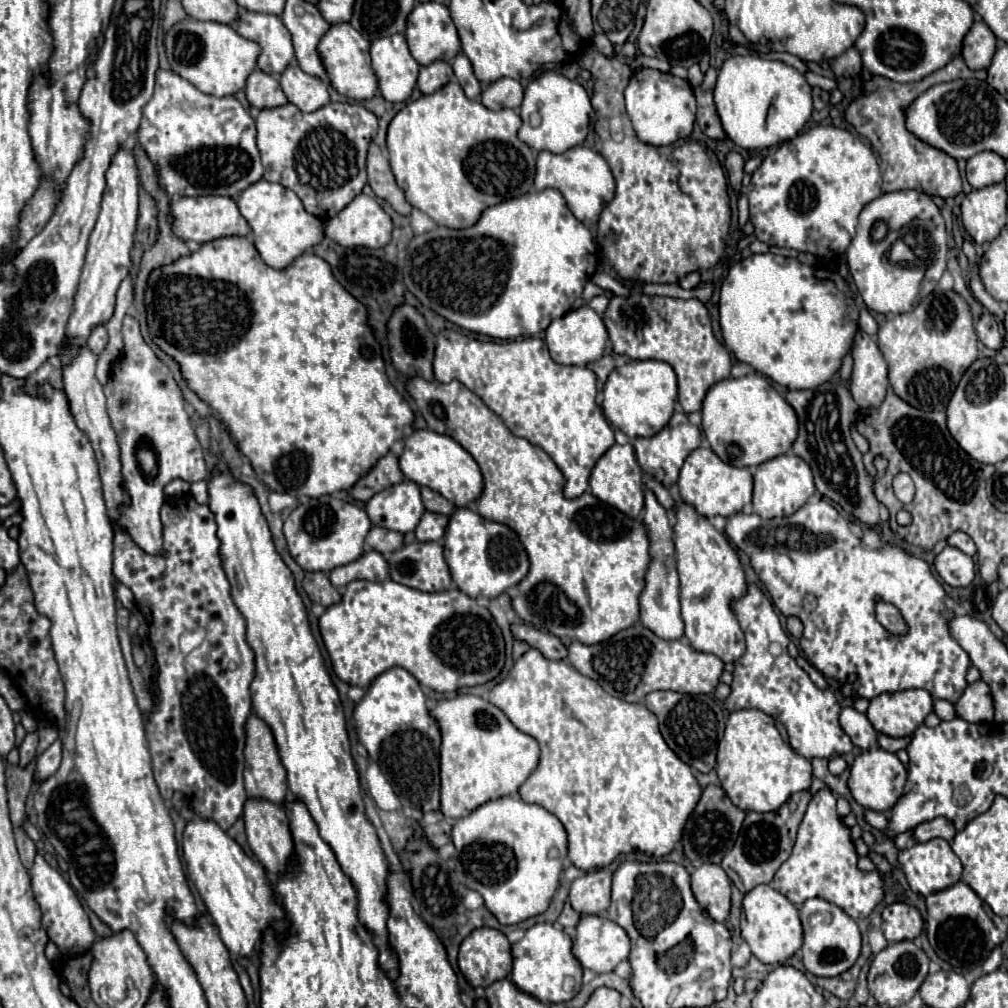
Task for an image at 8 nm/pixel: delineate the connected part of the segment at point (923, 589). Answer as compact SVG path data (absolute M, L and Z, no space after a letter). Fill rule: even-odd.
M825 498L815 500L815 502L807 502L807 504L801 506L793 516L773 518L773 520L763 520L763 518L759 518L757 514L743 514L743 512L737 512L737 514L729 516L727 528L725 528L727 536L737 544L737 548L743 550L743 552L749 556L751 566L753 566L755 574L759 576L759 580L765 584L765 588L767 588L767 592L769 592L773 604L775 604L785 616L797 616L797 618L803 622L805 630L803 630L803 636L801 636L799 644L801 644L803 652L807 654L809 662L811 662L823 676L835 678L835 680L839 680L841 684L845 684L845 682L847 682L847 676L849 676L851 672L855 672L855 674L857 674L857 680L855 680L851 686L853 686L853 690L855 690L855 694L857 694L859 698L867 698L867 700L871 700L871 698L875 698L875 696L879 696L879 694L883 694L883 692L897 692L897 690L907 690L907 688L923 688L923 690L929 690L929 694L931 694L933 698L949 700L949 702L955 704L955 702L961 698L961 692L965 692L965 688L967 688L965 676L967 676L967 670L969 670L969 666L971 666L971 660L969 660L967 652L957 644L957 640L955 640L955 638L951 636L951 632L949 632L949 622L955 618L955 610L949 608L947 602L945 602L945 598L947 598L945 588L935 580L935 576L931 574L931 568L929 568L929 564L927 564L925 560L917 558L917 556L913 556L913 554L907 554L903 548L899 548L899 546L895 546L895 544L883 542L881 536L875 532L875 528L869 528L869 530L871 530L871 538L857 538L857 536L849 530L847 520L845 520L845 518L837 512L837 508L833 506L833 502L831 502L831 500L825 500ZM877 596L879 596L883 602L891 602L893 606L897 606L897 610L903 614L905 622L909 624L909 632L907 632L905 636L893 636L893 634L889 634L889 632L875 620L875 598L877 598Z

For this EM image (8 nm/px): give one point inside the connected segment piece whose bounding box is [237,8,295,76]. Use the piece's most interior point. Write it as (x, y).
(268, 31)

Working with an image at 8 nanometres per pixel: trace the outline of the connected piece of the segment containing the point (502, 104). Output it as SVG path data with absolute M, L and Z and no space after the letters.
M499 78L497 82L485 86L481 102L489 110L501 108L519 108L523 102L523 86L513 78Z

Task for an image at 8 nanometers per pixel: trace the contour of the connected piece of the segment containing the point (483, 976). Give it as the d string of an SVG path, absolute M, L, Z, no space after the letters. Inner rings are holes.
M495 928L473 930L459 948L459 968L473 988L507 978L513 966L511 944Z

